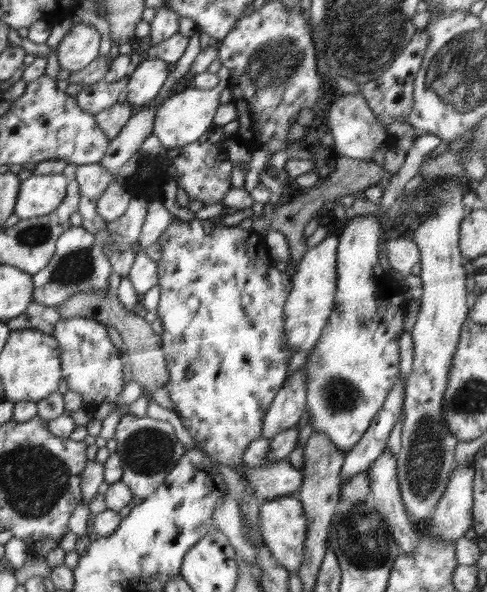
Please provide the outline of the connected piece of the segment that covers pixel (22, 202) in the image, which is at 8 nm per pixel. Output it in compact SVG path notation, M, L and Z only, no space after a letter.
M62 173L33 174L21 186L16 216L22 220L51 214L67 197L67 187L67 179Z

